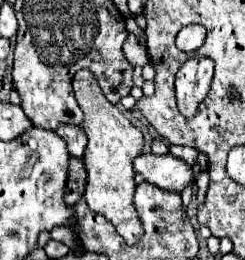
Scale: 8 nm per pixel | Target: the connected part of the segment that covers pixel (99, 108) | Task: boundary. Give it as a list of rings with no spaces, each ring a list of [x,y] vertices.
[[[79,70],[73,78],[73,90],[77,104],[81,106],[85,120],[83,130],[89,138],[89,144],[83,154],[83,162],[87,168],[87,188],[85,200],[93,212],[103,214],[117,230],[117,234],[125,240],[125,244],[137,244],[143,234],[141,218],[133,206],[133,192],[135,192],[135,168],[133,160],[143,152],[143,132],[133,126],[123,112],[109,104],[103,96],[95,76],[89,70]]]

